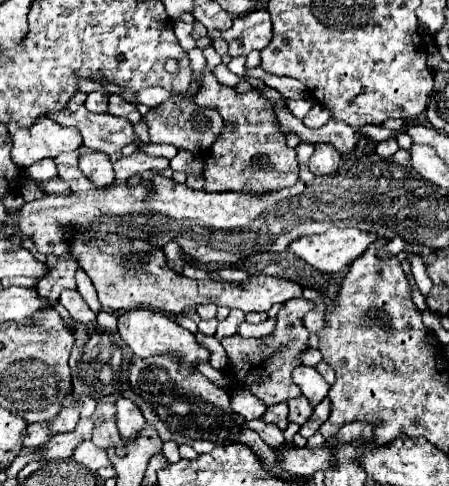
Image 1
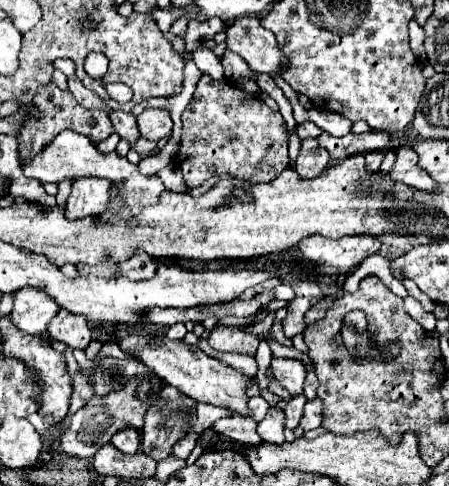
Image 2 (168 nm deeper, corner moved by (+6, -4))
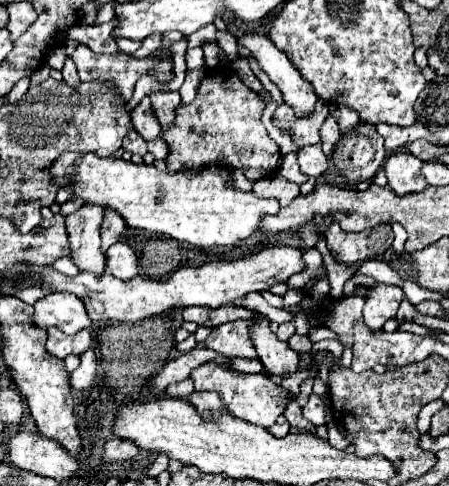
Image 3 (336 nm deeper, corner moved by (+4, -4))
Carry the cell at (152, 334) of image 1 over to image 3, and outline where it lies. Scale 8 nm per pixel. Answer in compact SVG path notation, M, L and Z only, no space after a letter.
M203 364L195 368L195 372L191 372L191 378L195 382L195 390L215 390L221 396L225 408L233 416L239 416L263 428L273 426L275 420L285 412L287 404L291 402L291 392L273 384L265 374L243 374L231 370L229 366L223 368L219 364Z

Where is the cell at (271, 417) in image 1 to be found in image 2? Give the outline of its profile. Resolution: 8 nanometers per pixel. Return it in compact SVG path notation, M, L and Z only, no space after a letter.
M271 408L265 416L265 420L257 424L257 432L261 434L261 438L265 442L273 442L273 444L285 442L283 430L285 430L285 412L279 408Z

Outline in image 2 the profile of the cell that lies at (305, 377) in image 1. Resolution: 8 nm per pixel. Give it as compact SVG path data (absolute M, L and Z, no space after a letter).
M273 358L271 370L275 378L281 382L281 386L291 394L299 396L303 394L305 384L305 366L301 360L289 360L289 358Z

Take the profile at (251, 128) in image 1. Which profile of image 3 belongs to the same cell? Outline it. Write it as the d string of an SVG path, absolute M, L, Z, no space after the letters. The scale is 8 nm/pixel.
M227 68L209 70L197 88L197 96L189 104L175 108L175 120L169 130L161 134L167 142L167 170L201 170L217 158L227 158L229 164L241 170L249 180L257 182L279 168L279 146L269 138L261 122L263 98L249 90L237 74Z

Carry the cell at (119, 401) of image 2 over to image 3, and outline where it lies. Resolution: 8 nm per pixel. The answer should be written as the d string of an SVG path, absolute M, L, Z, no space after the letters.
M197 346L197 348L193 348L191 352L181 354L181 356L177 356L177 358L169 360L169 362L165 364L165 368L159 370L157 378L151 380L151 392L153 392L153 394L165 392L165 388L167 388L169 384L185 380L185 378L191 374L191 370L195 370L195 368L199 368L201 364L207 364L207 362L229 364L229 358L223 356L223 354L219 354L219 352L215 352L215 350Z

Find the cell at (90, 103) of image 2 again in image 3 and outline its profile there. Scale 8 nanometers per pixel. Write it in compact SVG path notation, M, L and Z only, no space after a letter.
M71 58L65 60L65 66L63 66L63 80L71 86L71 88L77 88L79 86L79 76L77 76L77 68L75 68L75 62Z

